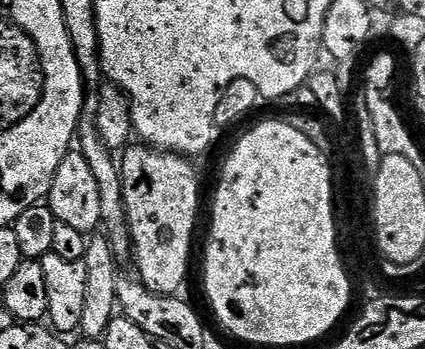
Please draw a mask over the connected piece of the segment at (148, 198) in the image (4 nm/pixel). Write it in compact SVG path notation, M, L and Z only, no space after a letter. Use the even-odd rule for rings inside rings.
M151 146L136 147L123 149L118 160L128 232L132 236L131 259L136 260L140 271L139 283L151 292L175 296L181 291L192 260L192 239L196 236L196 215L200 212L200 180L192 169L191 159Z

